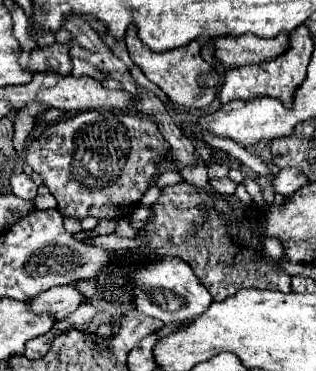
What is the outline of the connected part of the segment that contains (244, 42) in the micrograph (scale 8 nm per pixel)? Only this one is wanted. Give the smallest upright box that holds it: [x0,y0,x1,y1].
[212,32,290,68]

